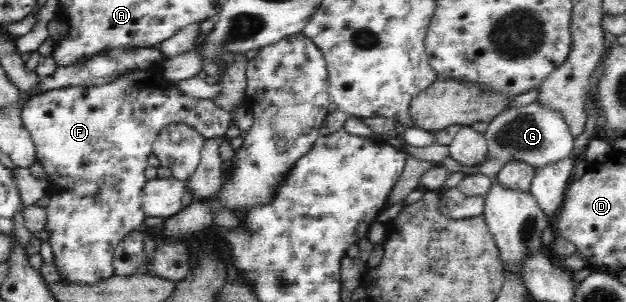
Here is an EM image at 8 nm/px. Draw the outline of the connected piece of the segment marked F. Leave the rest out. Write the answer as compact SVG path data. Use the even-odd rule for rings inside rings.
M161 66L156 68L148 68L148 70L135 70L130 74L119 76L116 80L99 87L66 87L47 90L45 93L32 94L31 98L23 104L21 110L21 119L24 128L30 133L38 156L38 161L42 164L45 173L49 178L50 202L46 205L47 223L45 229L50 232L49 243L52 246L55 260L54 264L58 268L58 272L62 274L62 283L78 283L78 284L96 284L100 280L106 280L113 275L112 256L118 243L130 234L132 231L140 230L142 220L144 220L144 211L140 207L140 198L142 198L142 189L147 183L145 170L148 167L147 160L149 154L152 153L153 144L160 134L160 131L170 126L172 123L184 123L194 128L205 139L220 138L224 136L230 121L233 119L231 113L224 111L222 107L217 105L214 100L200 100L199 98L190 98L184 96L178 91L178 82L169 81L163 77Z

